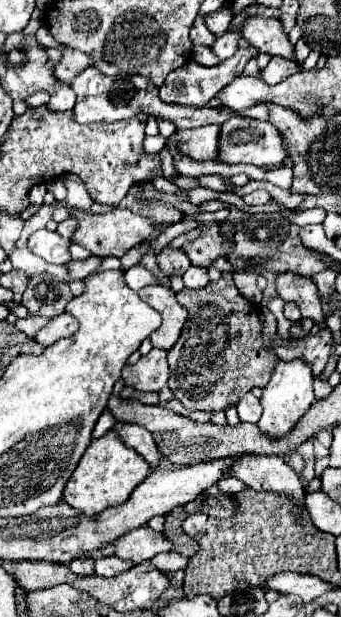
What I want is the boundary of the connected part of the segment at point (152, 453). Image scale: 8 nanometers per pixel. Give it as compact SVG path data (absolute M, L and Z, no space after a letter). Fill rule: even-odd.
M118 422L118 424L114 426L114 432L120 436L120 440L122 440L126 446L130 446L130 448L134 448L138 454L142 454L144 460L150 462L152 468L158 466L158 462L160 462L162 456L160 456L156 444L154 444L152 434L150 434L146 428L138 426L138 424Z

